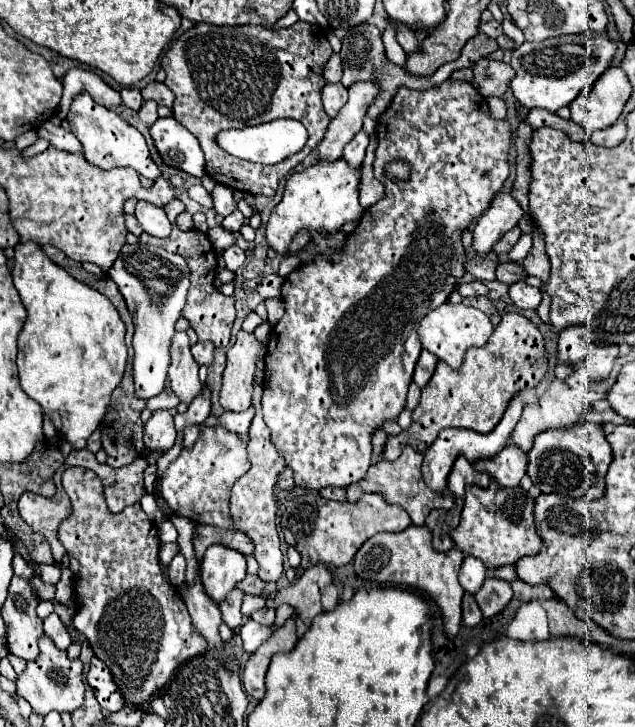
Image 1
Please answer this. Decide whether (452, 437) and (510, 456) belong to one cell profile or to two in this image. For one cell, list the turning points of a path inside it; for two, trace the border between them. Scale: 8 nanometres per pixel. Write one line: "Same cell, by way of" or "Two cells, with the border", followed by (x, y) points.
Two cells, with the border (473, 465), (476, 462), (479, 462), (480, 460), (495, 458), (498, 452), (501, 452), (504, 448), (506, 448), (506, 446), (509, 446), (510, 444)

